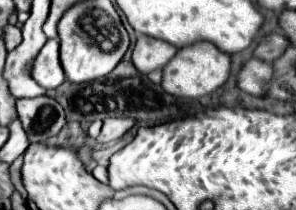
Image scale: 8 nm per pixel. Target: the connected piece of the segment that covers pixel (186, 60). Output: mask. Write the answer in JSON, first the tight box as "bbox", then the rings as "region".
{"bbox":[162,42,230,98],"region":[[[194,42],[190,46],[180,48],[174,58],[162,70],[162,88],[174,96],[182,98],[200,98],[204,94],[212,94],[218,90],[230,74],[230,56],[220,52],[210,42]]]}

